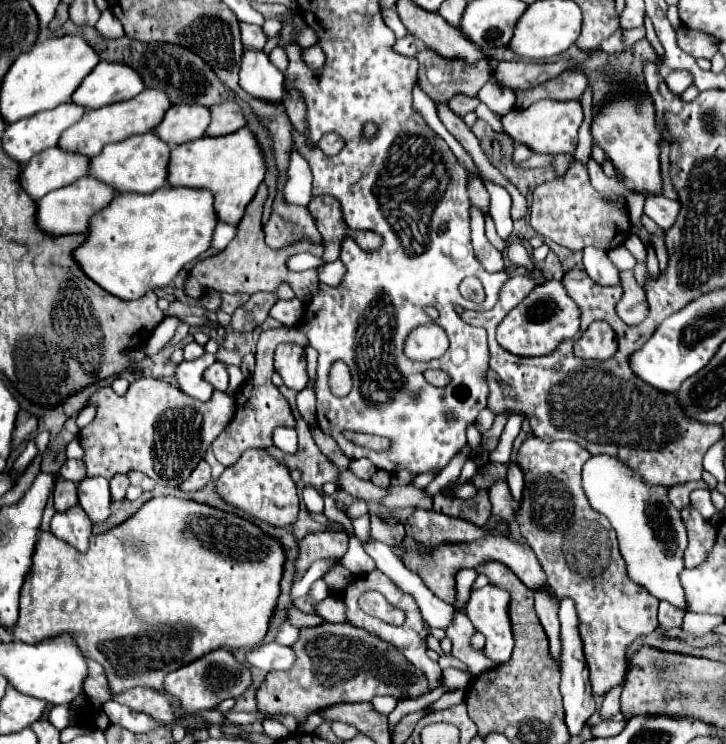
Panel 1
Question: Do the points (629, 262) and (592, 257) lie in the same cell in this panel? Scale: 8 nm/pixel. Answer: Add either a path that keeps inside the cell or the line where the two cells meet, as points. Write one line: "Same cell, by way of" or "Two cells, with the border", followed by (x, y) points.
Two cells, with the border (607, 251), (609, 258), (613, 261), (613, 264), (615, 264), (615, 266), (617, 266), (617, 268), (620, 271)

